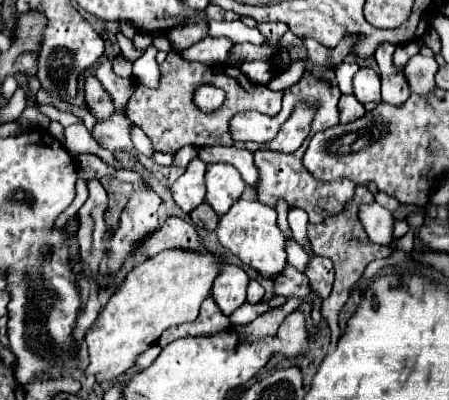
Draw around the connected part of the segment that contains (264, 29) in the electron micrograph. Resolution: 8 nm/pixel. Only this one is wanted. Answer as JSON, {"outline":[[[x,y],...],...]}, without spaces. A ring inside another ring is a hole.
{"outline":[[[266,22],[266,24],[258,24],[258,30],[266,36],[266,40],[268,40],[270,46],[274,46],[274,44],[278,42],[278,38],[280,38],[282,34],[288,32],[286,24],[282,24],[282,22],[274,22],[274,24],[270,24],[270,22]]]}

